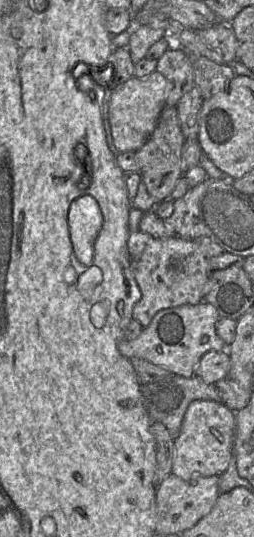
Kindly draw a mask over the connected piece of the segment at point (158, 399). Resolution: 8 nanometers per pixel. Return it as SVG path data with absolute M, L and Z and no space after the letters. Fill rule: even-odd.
M169 374L157 382L141 385L141 393L150 421L162 423L167 428L173 441L180 434L185 412L191 402L205 400L222 403L215 384L205 384L195 375L190 378L185 378L179 375Z

